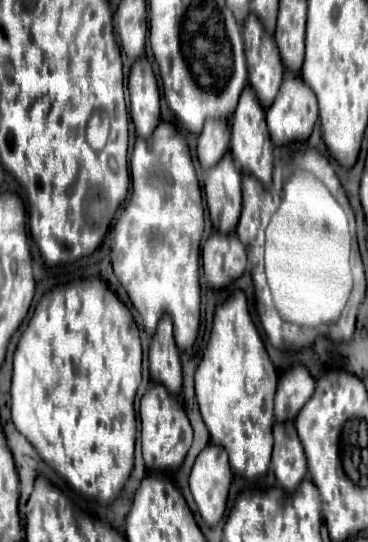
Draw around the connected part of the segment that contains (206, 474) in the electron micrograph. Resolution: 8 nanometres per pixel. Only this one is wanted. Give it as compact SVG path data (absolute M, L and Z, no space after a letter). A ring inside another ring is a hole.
M208 444L196 458L190 472L190 492L196 500L198 512L208 526L214 526L228 500L228 490L232 482L232 470L228 464L228 452L224 446Z

